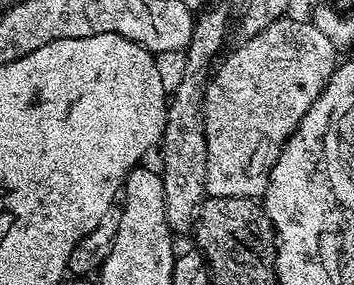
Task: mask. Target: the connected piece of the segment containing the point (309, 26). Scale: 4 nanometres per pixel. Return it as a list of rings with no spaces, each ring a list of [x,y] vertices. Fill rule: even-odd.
[[[285,17],[274,21],[266,29],[262,29],[262,33],[258,33],[254,37],[243,40],[239,44],[237,51],[232,51],[224,59],[224,64],[220,68],[215,68],[214,74],[208,80],[208,88],[204,94],[204,132],[208,138],[208,164],[206,165],[206,191],[211,197],[242,197],[243,199],[259,200],[265,189],[268,187],[268,178],[272,172],[272,167],[278,161],[278,157],[282,153],[288,138],[295,135],[297,127],[306,117],[306,113],[314,105],[314,101],[320,94],[324,92],[324,86],[328,84],[330,78],[336,71],[338,66],[338,53],[330,40],[317,29],[312,21],[303,23],[300,19],[292,19],[293,17]]]

